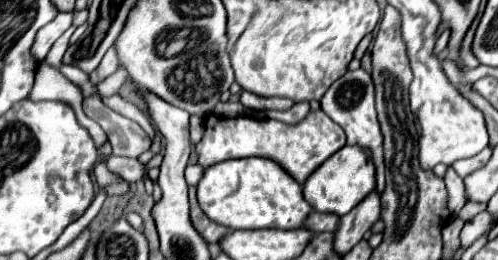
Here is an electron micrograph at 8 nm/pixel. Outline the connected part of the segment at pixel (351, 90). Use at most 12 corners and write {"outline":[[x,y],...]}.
{"outline":[[362,68],[338,78],[320,100],[348,136],[370,150],[384,188],[382,132],[374,84]]}

